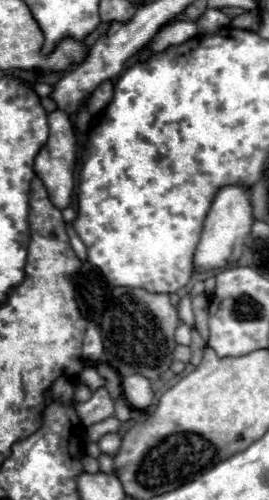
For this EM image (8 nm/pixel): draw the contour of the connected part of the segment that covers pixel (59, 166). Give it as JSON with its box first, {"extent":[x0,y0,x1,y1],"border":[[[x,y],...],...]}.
{"extent":[34,110,76,210],"border":[[[54,110],[54,112],[48,114],[48,126],[50,126],[50,134],[48,134],[46,144],[40,148],[40,152],[34,158],[34,172],[44,182],[52,204],[56,208],[64,210],[64,208],[70,206],[70,196],[72,196],[72,190],[74,190],[76,136],[74,136],[74,128],[72,128],[72,122],[70,122],[68,114],[62,112],[62,110]]]}

